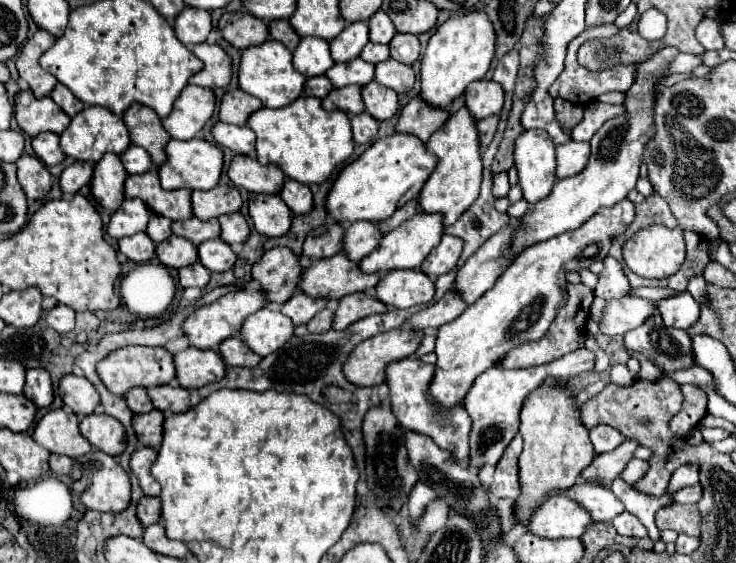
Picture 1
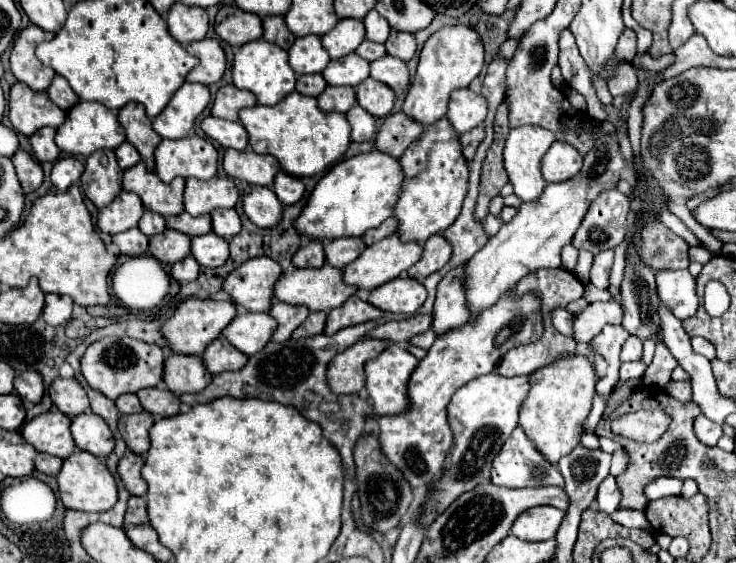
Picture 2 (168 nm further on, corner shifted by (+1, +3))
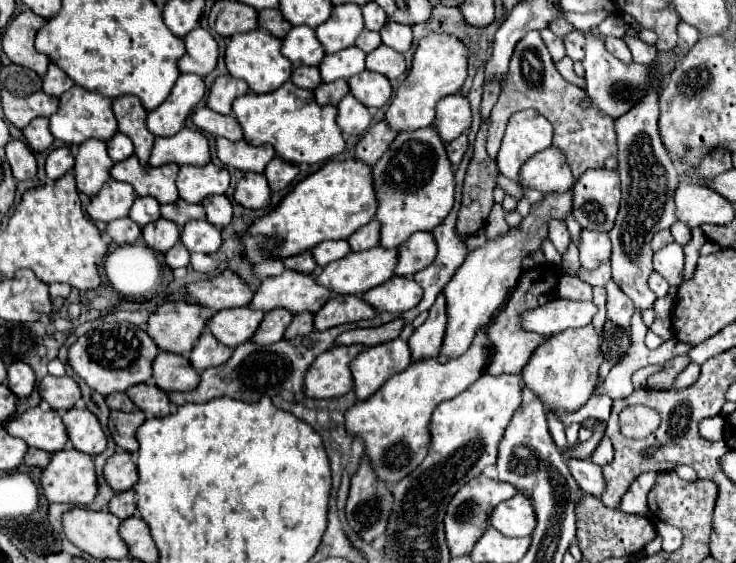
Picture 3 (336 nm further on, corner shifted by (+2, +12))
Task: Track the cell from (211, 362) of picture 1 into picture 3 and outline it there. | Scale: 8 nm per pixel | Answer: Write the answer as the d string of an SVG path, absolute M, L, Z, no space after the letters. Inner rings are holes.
M160 352L152 364L154 384L164 392L188 392L200 382L192 364L178 354Z

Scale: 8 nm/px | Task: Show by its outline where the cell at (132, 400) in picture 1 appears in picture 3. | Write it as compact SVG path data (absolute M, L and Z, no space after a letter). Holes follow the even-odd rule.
M126 392L106 396L106 404L108 404L110 410L122 410L122 412L130 412L130 410L134 410L134 404L132 404L132 400L128 398Z

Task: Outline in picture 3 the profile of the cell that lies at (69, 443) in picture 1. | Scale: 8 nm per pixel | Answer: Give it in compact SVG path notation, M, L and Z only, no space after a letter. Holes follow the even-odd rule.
M40 406L28 408L20 416L8 420L4 428L10 432L10 436L22 438L28 446L46 450L50 454L66 448L68 444L62 414L56 410L42 410Z

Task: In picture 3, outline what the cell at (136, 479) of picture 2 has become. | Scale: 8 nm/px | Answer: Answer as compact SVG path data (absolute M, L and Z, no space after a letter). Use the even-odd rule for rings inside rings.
M118 450L114 452L106 464L104 464L104 470L102 470L108 486L114 490L114 492L124 492L124 490L132 490L138 476L136 476L136 464L134 464L134 456L124 452L124 450Z

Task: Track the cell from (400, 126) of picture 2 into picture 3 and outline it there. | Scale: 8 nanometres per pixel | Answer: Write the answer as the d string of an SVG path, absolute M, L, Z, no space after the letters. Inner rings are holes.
M378 122L356 144L354 158L372 166L386 152L386 148L394 138L396 138L396 132L392 132L386 122Z

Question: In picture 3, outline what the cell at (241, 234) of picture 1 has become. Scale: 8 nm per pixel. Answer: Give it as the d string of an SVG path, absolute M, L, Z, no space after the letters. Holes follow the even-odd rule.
M224 194L206 196L202 206L206 210L206 220L210 220L216 228L224 228L232 220L232 204Z

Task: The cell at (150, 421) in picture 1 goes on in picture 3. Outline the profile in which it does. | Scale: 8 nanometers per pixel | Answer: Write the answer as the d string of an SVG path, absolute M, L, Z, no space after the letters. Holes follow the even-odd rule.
M138 408L132 412L110 412L108 428L110 428L110 436L116 442L116 446L120 446L122 450L126 450L130 454L138 452L136 430L144 420L146 420L146 416Z

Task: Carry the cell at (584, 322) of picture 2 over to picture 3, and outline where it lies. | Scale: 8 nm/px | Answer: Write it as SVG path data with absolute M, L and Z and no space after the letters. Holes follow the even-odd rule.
M550 300L544 306L526 310L520 316L520 328L542 336L558 334L568 328L582 328L592 322L596 314L594 302L572 302L572 300Z

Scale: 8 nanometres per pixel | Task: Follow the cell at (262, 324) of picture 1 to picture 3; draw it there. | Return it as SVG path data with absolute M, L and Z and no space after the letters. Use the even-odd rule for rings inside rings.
M248 306L230 308L230 310L214 312L212 318L206 322L206 328L210 328L212 336L220 340L224 346L236 348L238 344L244 344L254 336L262 318L264 312L252 310Z

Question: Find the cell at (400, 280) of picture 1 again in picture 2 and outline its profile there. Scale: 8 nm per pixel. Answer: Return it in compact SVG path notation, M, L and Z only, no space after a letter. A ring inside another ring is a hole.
M401 275L397 281L389 281L389 285L381 285L369 295L369 303L379 307L381 311L391 313L415 313L427 299L427 291L423 283L413 277Z

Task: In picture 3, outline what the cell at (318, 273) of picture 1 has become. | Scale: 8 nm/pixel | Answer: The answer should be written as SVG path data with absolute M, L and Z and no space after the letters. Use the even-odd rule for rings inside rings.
M284 270L280 276L266 278L248 306L262 312L284 308L292 314L314 314L320 310L320 306L326 304L330 296L332 292L324 286L318 286L314 276Z

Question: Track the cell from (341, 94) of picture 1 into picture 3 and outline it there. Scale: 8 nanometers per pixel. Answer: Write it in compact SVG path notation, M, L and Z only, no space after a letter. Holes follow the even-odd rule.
M336 80L336 82L330 82L330 84L320 84L320 88L314 90L314 98L320 106L324 106L324 104L334 104L336 106L348 92L350 92L348 82L346 80Z

